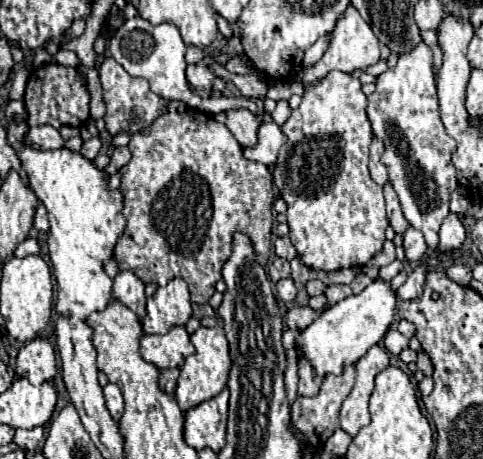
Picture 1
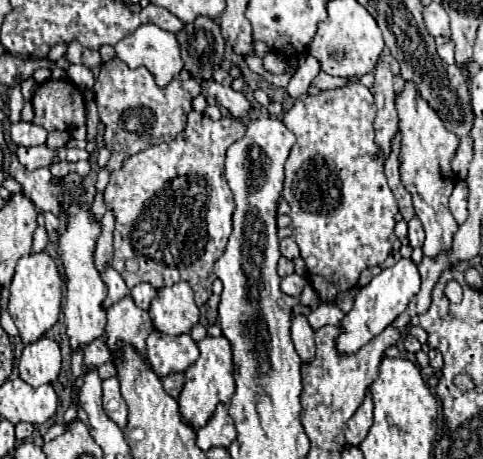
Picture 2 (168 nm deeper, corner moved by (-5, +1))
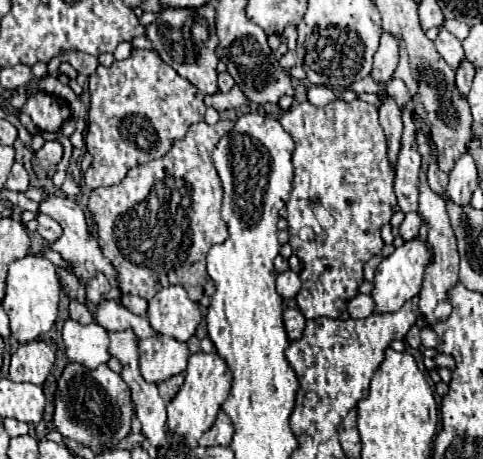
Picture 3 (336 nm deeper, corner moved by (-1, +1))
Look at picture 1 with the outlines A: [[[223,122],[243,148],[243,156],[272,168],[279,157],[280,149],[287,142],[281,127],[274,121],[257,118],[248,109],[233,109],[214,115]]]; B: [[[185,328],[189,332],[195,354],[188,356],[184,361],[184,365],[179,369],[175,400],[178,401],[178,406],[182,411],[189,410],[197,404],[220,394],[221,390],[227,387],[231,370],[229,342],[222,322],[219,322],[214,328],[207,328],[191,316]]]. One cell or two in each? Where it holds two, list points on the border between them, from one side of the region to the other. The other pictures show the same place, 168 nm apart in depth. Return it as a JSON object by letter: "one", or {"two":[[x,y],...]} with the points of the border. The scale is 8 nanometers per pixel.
{"A":{"two":[[261,122],[258,127],[257,142],[252,147],[243,149]]},"B":"one"}

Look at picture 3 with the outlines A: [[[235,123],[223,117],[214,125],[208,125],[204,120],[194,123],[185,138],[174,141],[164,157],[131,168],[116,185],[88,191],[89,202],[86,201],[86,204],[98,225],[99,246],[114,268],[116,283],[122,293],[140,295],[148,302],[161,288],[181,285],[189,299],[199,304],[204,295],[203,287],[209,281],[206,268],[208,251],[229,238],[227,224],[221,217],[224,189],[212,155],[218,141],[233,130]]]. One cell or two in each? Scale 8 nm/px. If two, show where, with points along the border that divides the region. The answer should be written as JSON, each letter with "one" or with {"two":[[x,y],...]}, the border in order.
{"A":"one"}

